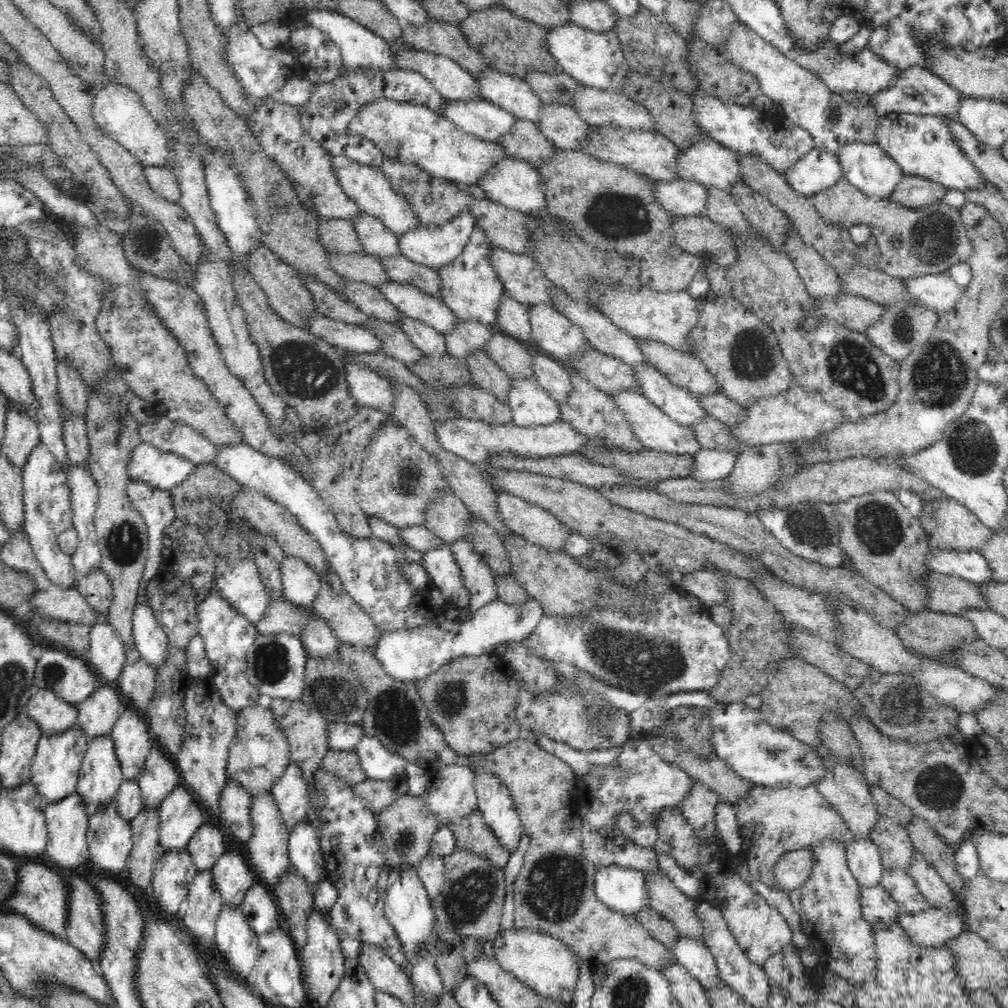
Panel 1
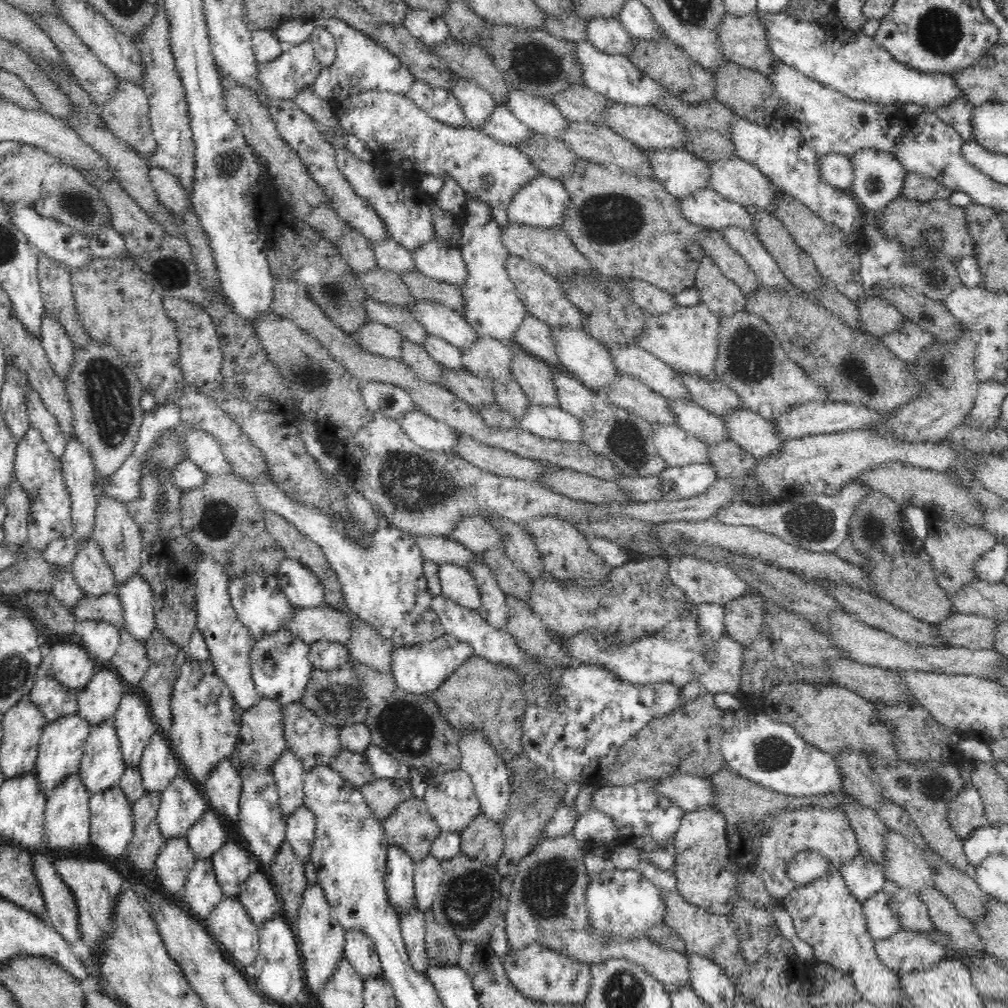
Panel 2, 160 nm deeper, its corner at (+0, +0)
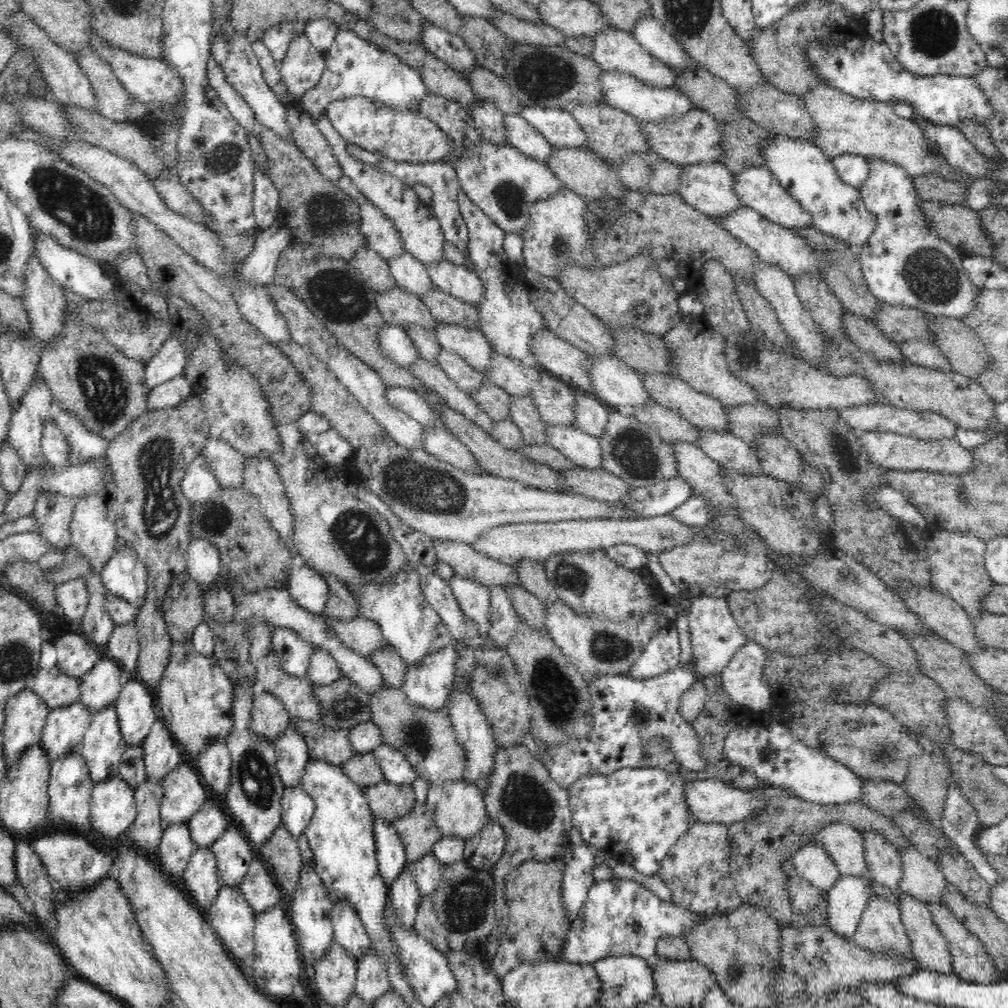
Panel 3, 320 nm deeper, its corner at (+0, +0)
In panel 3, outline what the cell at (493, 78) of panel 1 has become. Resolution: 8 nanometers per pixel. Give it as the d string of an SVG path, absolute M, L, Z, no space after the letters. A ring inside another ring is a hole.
M524 105L520 112L553 148L586 148L587 137L572 111L558 107Z

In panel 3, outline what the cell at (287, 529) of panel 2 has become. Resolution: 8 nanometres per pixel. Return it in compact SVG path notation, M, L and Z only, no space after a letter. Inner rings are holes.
M333 574L323 575L328 583L328 602L323 615L338 621L352 621L360 617L359 604L356 595Z

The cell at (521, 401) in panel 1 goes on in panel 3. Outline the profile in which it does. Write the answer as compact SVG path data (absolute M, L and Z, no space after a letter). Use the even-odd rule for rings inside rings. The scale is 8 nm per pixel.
M550 424L544 433L546 433L546 442L558 449L576 467L586 470L601 467L602 447L596 437L586 434L575 425Z

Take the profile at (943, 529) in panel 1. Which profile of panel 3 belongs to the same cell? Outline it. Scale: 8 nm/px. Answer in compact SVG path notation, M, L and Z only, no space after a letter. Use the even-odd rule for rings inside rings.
M939 528L930 534L925 545L926 556L930 561L931 588L957 602L970 619L980 619L987 612L983 610L982 598L986 598L995 585L985 569L985 541L974 535Z

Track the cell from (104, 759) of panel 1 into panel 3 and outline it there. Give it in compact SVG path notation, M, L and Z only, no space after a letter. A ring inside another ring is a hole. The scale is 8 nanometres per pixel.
M115 704L91 715L81 748L93 784L119 774L121 757L128 745L120 730Z

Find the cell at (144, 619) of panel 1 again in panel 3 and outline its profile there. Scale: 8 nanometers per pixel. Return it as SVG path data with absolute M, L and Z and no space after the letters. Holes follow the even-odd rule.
M128 544L115 549L100 575L108 592L122 597L139 610L144 606L147 595L146 565Z

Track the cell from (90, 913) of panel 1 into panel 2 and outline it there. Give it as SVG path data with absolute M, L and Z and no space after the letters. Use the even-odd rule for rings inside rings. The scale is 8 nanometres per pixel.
M31 851L31 861L34 876L42 889L49 917L48 923L69 943L77 941L81 930L74 893L66 886L60 875L56 874L56 867L52 866L52 860L48 860L48 856Z

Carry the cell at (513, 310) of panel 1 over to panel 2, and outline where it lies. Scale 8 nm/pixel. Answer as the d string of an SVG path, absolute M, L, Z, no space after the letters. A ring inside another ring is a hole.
M529 313L516 330L513 343L533 357L545 361L546 364L558 366L558 353L554 349L550 326Z

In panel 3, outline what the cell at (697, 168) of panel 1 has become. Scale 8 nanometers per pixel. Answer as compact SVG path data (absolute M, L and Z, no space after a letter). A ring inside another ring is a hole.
M751 167L735 176L734 191L744 207L758 212L764 219L782 225L783 227L804 230L813 226L810 212L802 207L796 198L793 198L774 174L766 167Z

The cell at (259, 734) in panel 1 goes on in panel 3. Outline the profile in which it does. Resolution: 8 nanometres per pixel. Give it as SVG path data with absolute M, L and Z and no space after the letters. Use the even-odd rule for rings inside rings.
M259 688L253 695L248 731L267 742L276 742L275 738L290 724L290 718L285 704L279 698Z

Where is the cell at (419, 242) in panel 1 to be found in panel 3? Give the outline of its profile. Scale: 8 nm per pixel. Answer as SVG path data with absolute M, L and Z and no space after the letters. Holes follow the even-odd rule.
M442 258L443 262L433 263L427 268L433 286L446 294L478 307L484 302L483 280L464 265L454 265Z

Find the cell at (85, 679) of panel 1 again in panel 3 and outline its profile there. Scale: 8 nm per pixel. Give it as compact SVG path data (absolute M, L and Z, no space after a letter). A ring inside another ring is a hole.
M64 634L56 640L58 667L72 678L81 678L101 659L103 652L78 634Z

